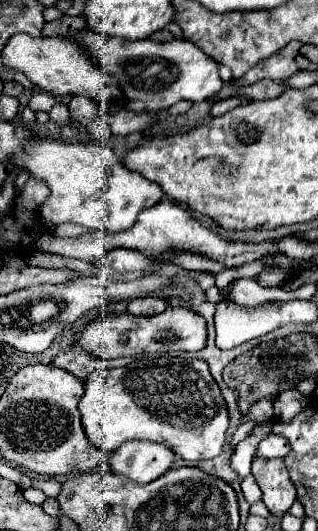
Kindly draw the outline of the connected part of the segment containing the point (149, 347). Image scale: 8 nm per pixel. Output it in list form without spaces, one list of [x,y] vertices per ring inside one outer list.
[[[168,307],[160,315],[136,317],[132,313],[106,315],[78,333],[78,343],[92,355],[102,359],[132,357],[138,353],[164,353],[164,351],[200,351],[206,345],[206,321],[186,307]]]

